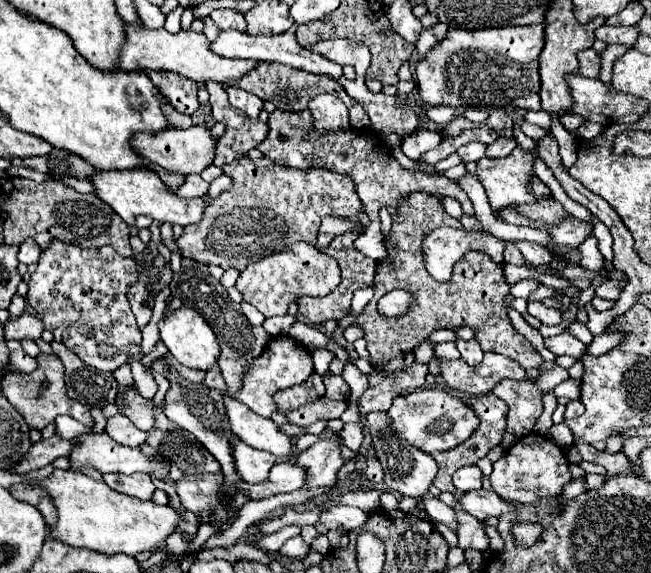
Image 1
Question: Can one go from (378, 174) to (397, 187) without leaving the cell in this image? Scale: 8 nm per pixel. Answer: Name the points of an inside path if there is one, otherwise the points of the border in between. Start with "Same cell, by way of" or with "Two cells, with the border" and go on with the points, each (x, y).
Same cell, by way of (387, 181)

